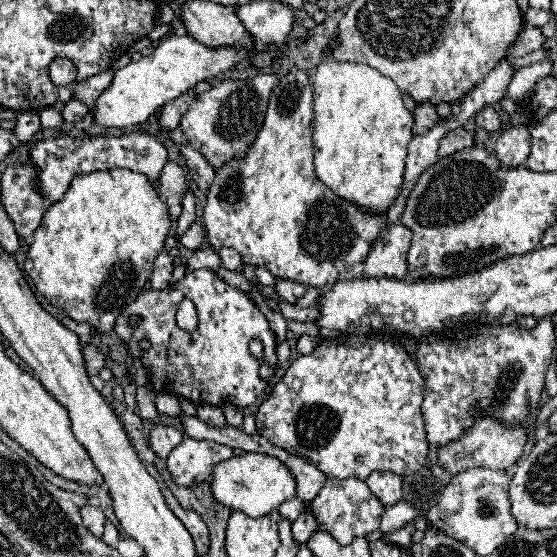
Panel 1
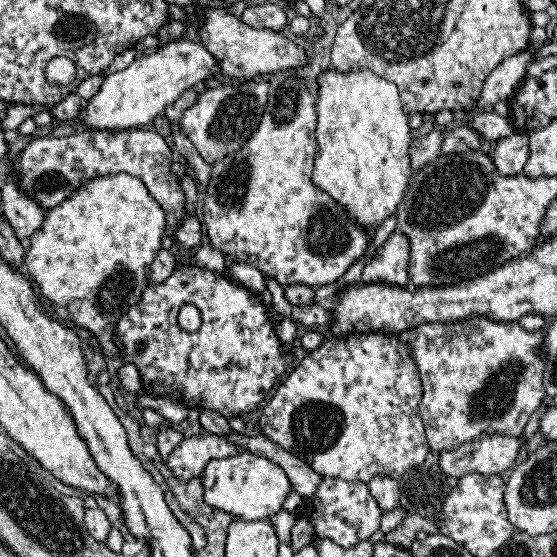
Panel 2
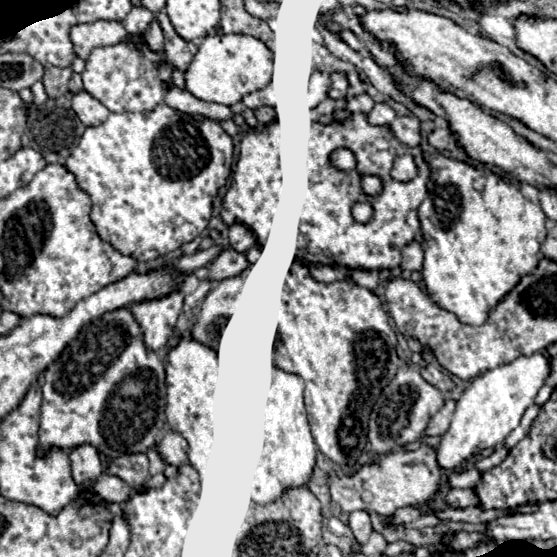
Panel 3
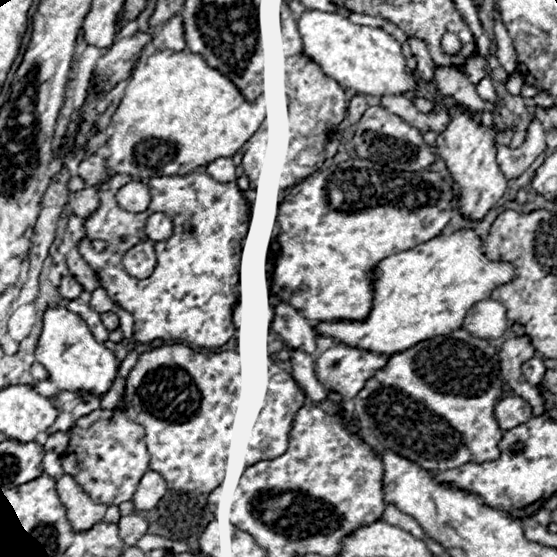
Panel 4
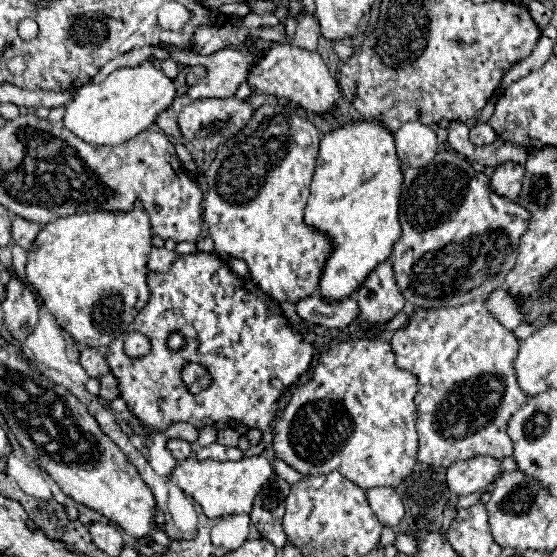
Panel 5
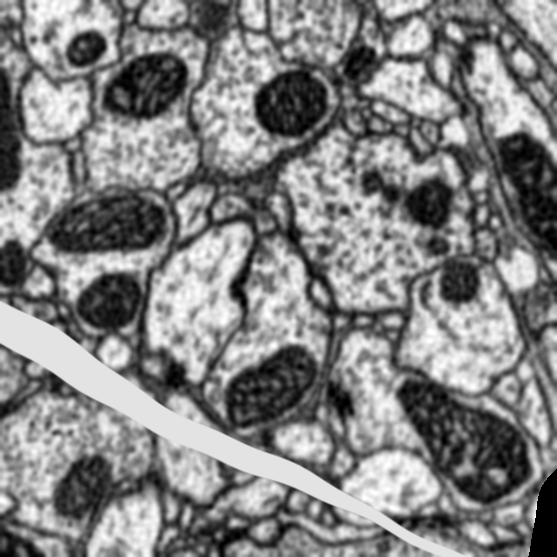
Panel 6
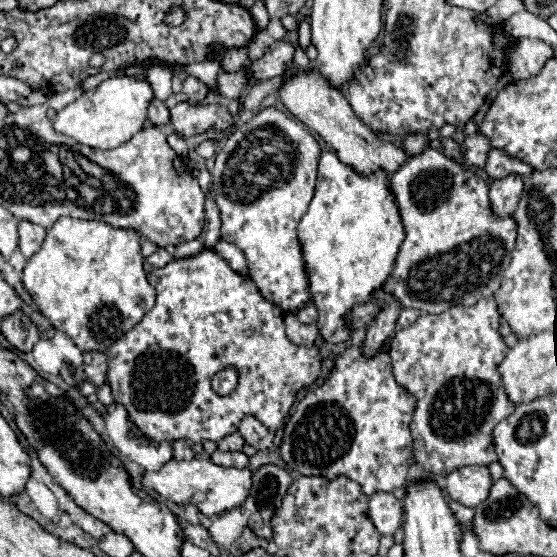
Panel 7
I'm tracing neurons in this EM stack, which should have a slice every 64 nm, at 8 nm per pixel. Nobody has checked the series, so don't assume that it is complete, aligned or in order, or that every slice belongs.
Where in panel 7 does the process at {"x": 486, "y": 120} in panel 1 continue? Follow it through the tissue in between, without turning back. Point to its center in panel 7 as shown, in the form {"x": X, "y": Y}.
{"x": 476, "y": 150}

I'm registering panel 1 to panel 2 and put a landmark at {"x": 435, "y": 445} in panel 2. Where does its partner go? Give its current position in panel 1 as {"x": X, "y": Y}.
{"x": 435, "y": 445}

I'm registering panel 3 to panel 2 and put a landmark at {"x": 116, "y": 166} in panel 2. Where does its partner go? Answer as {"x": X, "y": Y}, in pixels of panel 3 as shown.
{"x": 490, "y": 331}

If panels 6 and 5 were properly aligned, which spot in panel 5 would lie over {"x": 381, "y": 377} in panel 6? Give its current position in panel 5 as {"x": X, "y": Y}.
{"x": 152, "y": 203}

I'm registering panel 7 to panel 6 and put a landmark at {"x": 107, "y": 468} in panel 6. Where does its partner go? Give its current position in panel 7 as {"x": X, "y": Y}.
{"x": 383, "y": 62}

